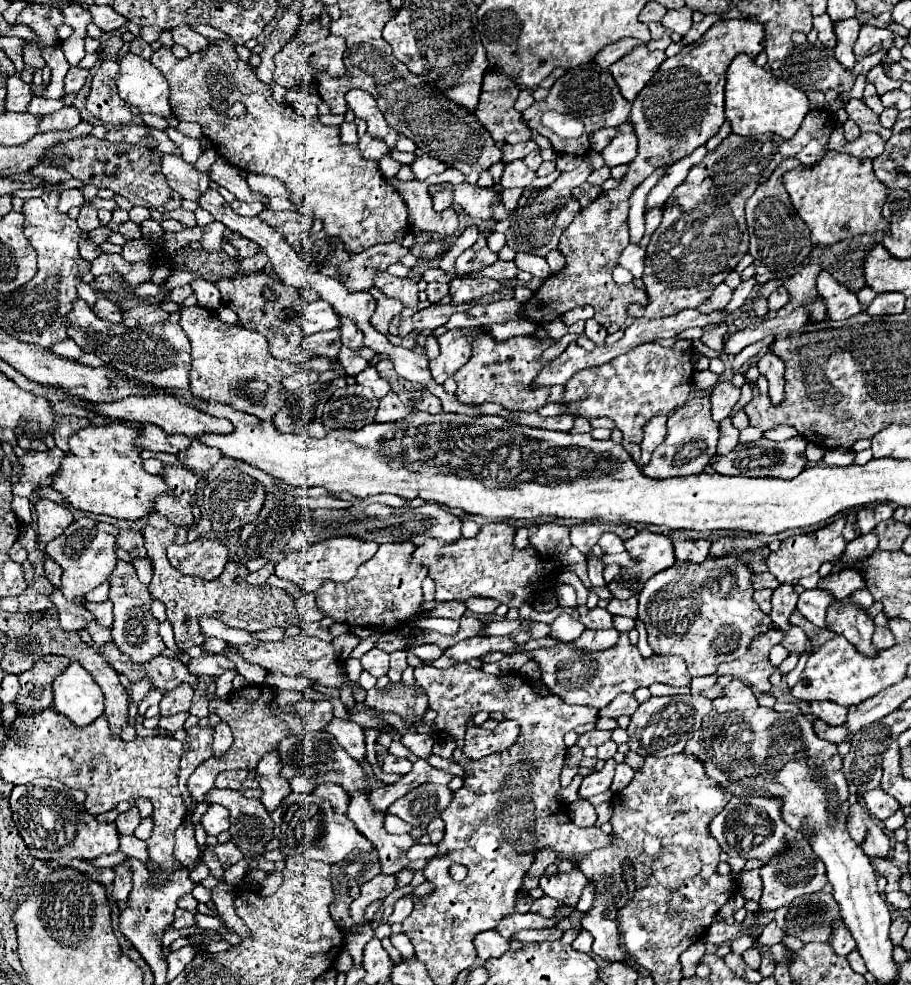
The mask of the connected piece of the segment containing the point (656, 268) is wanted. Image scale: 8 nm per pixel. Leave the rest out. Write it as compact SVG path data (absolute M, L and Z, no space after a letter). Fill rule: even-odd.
M823 109L809 111L807 117L803 119L799 131L791 139L779 139L775 133L763 133L763 135L753 135L753 137L741 137L731 133L729 137L723 139L723 143L705 155L705 159L691 167L685 181L675 187L673 195L667 199L663 207L663 221L651 235L649 247L647 247L647 257L645 257L645 273L643 273L643 283L649 295L649 307L645 307L651 317L649 319L659 319L659 317L669 317L675 315L683 309L697 309L703 305L713 291L715 285L719 285L731 269L741 261L741 257L749 249L749 233L745 227L745 215L743 207L747 197L763 183L767 177L773 173L779 161L787 157L797 157L805 165L815 165L817 161L823 159L825 155L825 143L833 131L833 117Z

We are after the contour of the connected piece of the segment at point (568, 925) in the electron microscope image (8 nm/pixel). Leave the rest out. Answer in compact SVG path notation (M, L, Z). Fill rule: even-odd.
M575 909L575 913L571 913L571 917L567 917L567 919L559 921L559 925L557 925L557 927L561 927L561 931L569 931L569 929L577 929L577 931L581 931L581 929L583 929L581 919L583 919L583 913Z

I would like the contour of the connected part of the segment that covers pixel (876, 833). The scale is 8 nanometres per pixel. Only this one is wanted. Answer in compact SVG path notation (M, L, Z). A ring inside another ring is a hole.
M859 803L851 805L849 817L847 817L847 831L853 837L853 841L863 847L865 855L869 857L885 857L889 851L889 837L883 833L883 829L877 825L877 821L863 809Z

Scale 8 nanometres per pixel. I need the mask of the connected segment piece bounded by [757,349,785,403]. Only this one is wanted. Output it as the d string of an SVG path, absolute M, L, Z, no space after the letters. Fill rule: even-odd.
M769 349L759 359L757 367L759 367L759 371L769 381L769 397L771 397L771 403L781 403L783 401L783 373L785 373L783 361Z

